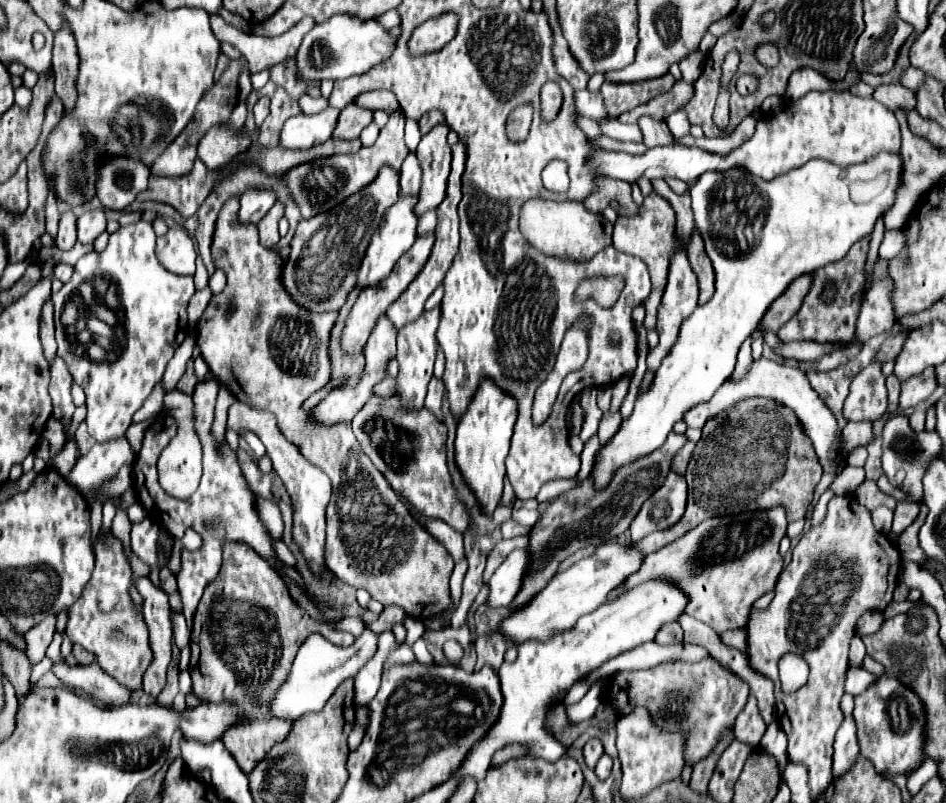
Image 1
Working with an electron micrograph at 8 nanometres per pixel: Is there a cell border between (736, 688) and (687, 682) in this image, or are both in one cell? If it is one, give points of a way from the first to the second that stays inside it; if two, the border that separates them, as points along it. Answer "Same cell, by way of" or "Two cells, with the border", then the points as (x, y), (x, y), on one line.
Same cell, by way of (711, 708)

